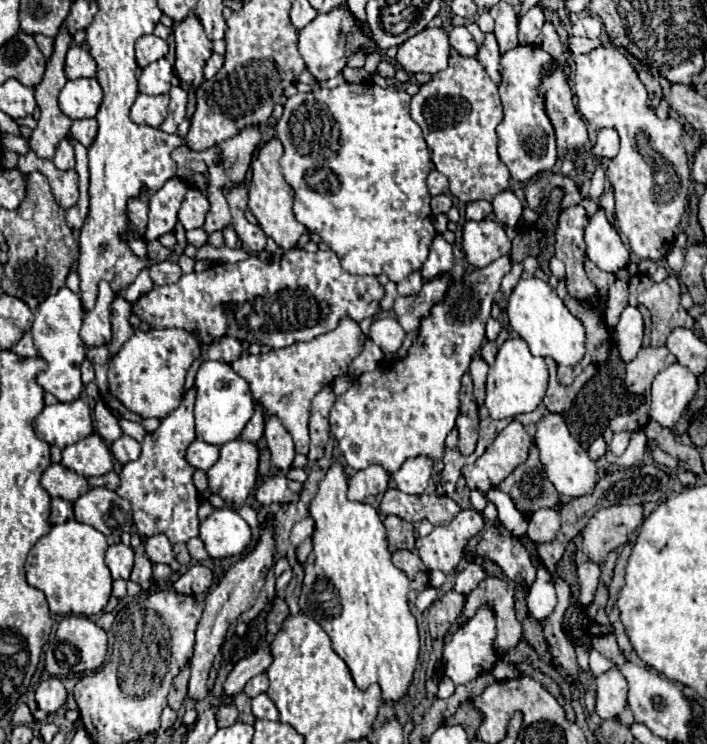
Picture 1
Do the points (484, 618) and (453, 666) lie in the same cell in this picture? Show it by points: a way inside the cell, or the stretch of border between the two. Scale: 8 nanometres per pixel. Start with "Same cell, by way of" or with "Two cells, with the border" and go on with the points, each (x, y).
Same cell, by way of (456, 648)

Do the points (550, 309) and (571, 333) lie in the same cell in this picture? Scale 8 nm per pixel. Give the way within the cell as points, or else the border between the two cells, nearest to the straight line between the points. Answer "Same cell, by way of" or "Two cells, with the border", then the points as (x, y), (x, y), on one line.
Same cell, by way of (559, 320)

